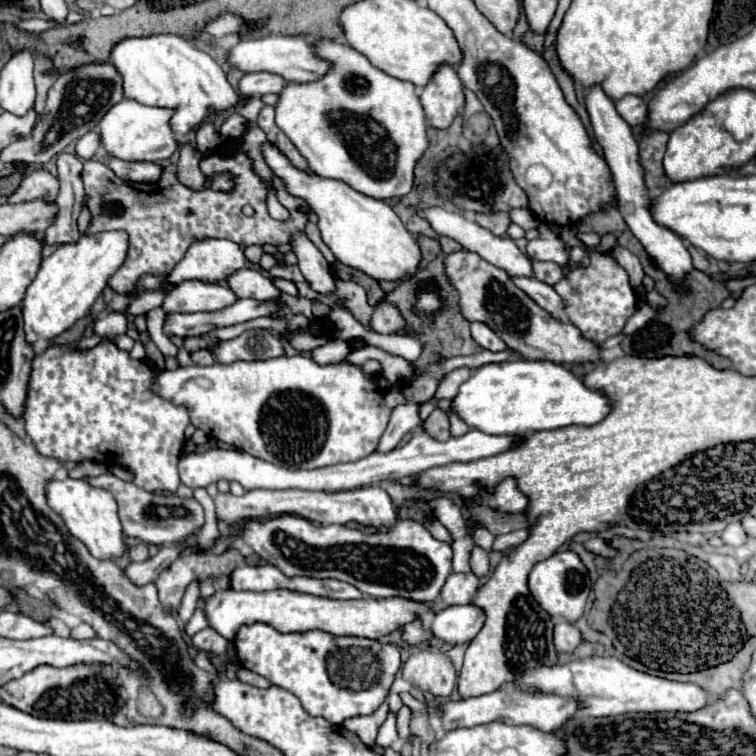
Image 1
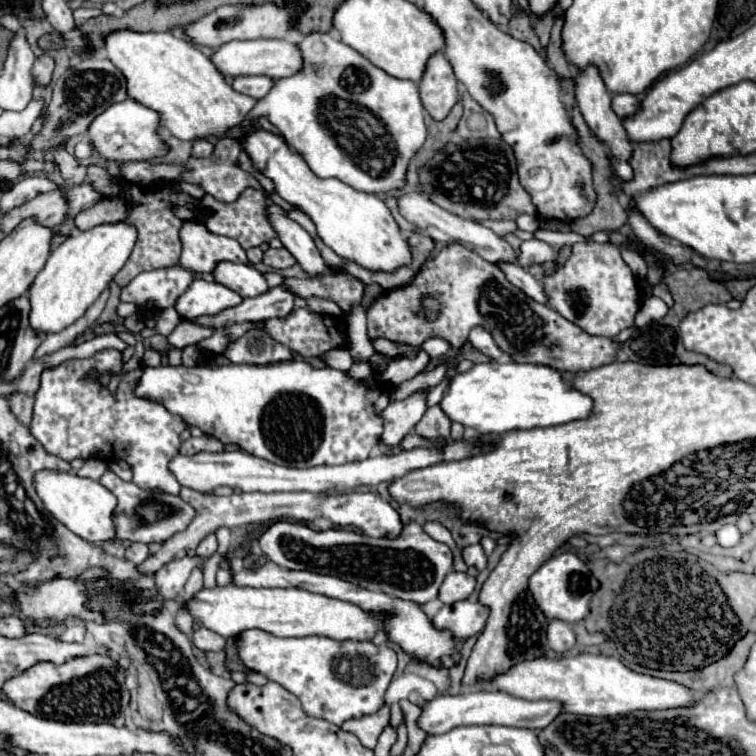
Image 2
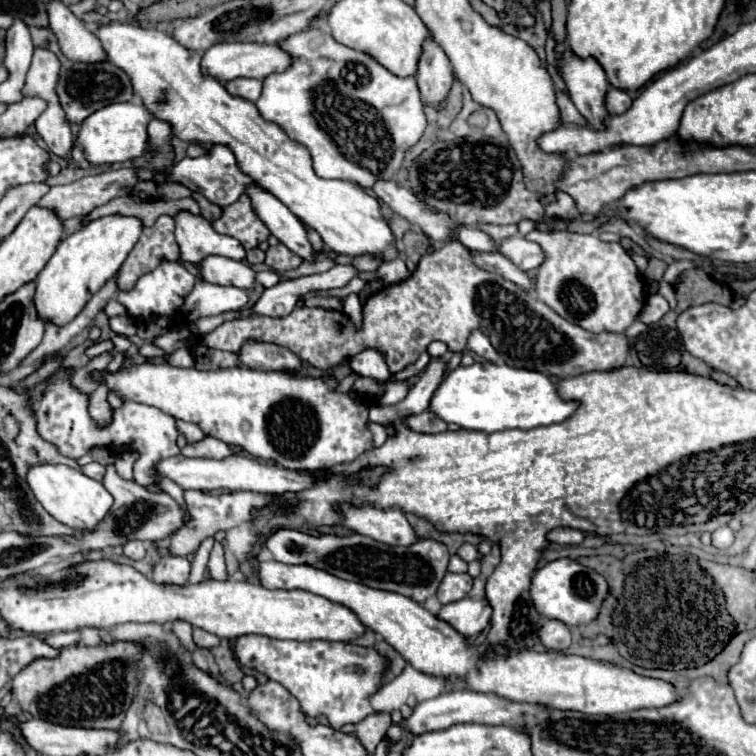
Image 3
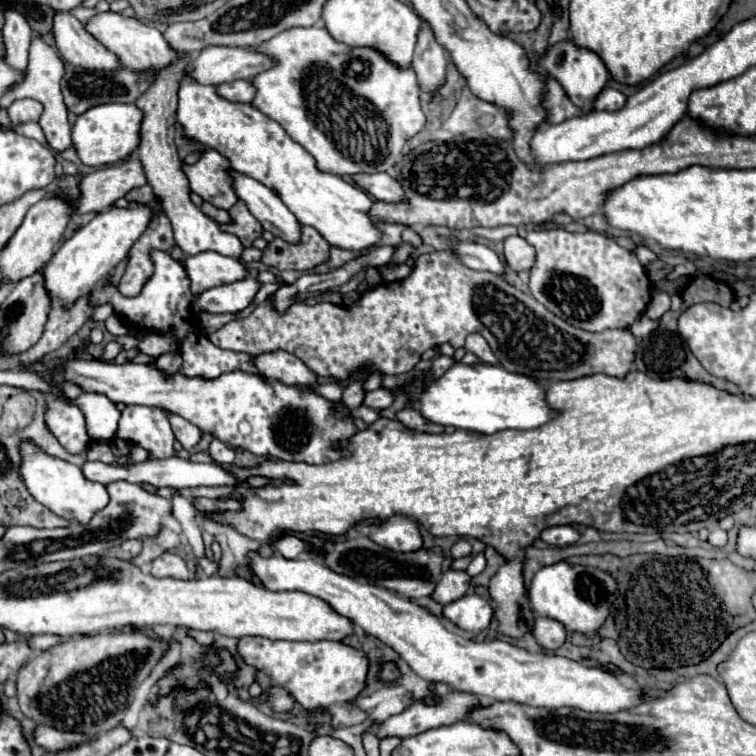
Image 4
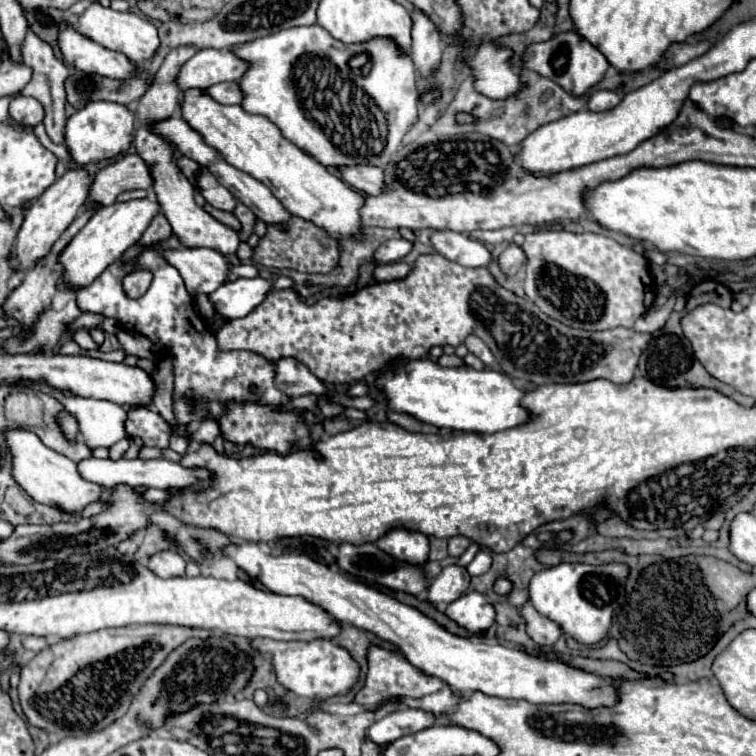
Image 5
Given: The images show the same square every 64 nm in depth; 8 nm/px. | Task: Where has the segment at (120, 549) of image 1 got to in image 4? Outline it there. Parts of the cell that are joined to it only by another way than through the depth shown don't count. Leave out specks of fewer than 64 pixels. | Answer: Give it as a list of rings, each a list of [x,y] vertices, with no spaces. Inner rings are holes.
[[[32,440],[20,442],[20,454],[22,454],[20,480],[24,482],[26,490],[34,496],[34,500],[38,500],[46,508],[50,508],[54,514],[58,514],[66,520],[78,520],[84,524],[98,510],[102,510],[108,504],[110,498],[108,498],[106,488],[98,482],[86,480],[78,466],[74,466],[66,460],[60,460],[56,456],[48,456],[44,450],[40,450],[36,444],[32,444]]]

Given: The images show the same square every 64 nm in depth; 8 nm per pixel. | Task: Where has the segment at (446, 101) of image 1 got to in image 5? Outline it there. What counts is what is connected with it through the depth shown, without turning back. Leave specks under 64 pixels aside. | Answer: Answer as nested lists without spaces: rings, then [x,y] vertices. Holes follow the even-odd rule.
[[[414,10],[412,14],[412,48],[410,56],[414,66],[422,76],[428,76],[434,72],[434,68],[440,64],[442,56],[442,42],[436,24],[420,10]]]

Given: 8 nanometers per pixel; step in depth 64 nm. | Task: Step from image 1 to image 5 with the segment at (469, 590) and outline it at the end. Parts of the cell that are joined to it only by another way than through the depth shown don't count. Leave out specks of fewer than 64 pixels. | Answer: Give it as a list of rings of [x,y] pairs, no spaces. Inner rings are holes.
[[[446,566],[428,586],[428,602],[454,602],[470,586],[470,574],[462,566]]]

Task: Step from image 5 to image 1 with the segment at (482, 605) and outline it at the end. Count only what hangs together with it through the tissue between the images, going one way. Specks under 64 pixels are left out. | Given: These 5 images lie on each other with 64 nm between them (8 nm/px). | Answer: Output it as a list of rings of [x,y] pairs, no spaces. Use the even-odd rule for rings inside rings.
[[[474,604],[448,606],[434,616],[430,630],[446,644],[470,642],[484,626],[484,612]]]

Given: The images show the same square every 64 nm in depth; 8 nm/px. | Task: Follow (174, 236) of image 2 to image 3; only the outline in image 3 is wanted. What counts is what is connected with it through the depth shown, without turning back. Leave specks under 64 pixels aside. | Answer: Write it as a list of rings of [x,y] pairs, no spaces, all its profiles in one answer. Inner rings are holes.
[[[160,216],[154,226],[144,228],[140,240],[130,250],[126,262],[120,268],[118,286],[120,290],[132,288],[136,280],[148,272],[152,272],[162,258],[178,260],[180,248],[174,240],[174,218]]]

